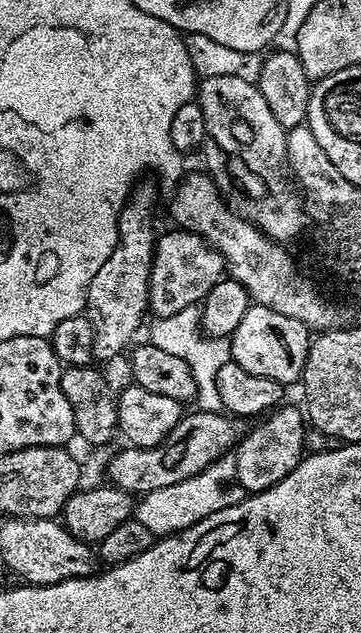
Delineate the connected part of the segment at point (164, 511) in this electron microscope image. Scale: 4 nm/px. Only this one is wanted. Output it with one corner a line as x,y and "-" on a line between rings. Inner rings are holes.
221,457
202,469
200,475
178,481
178,485
166,485
143,496
135,504
134,518
146,525
146,529
150,529
154,537
167,537
185,531
190,525
210,517
210,513
218,513
222,509
230,509
230,505
238,505
244,498
244,486
236,482
235,458

